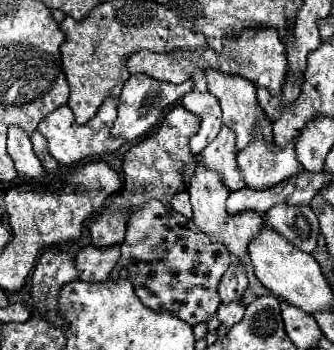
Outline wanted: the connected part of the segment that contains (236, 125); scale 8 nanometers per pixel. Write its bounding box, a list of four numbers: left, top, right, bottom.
[204,69,272,151]

